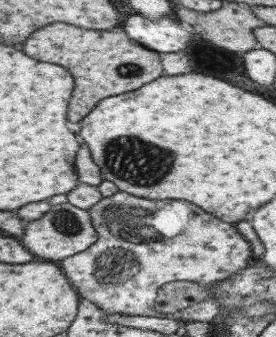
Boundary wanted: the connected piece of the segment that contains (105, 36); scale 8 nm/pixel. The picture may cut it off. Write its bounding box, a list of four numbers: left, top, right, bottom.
[22,24,162,122]

